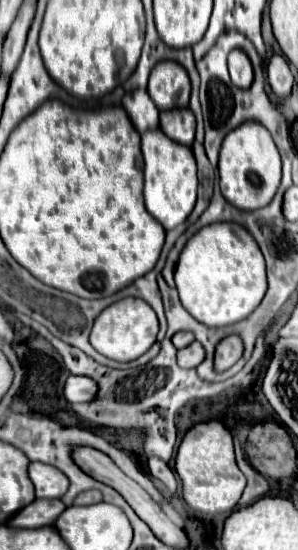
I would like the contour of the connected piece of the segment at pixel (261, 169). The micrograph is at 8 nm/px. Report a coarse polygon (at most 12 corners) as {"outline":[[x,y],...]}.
{"outline":[[256,121],[222,141],[220,191],[242,211],[278,191],[280,155]]}

